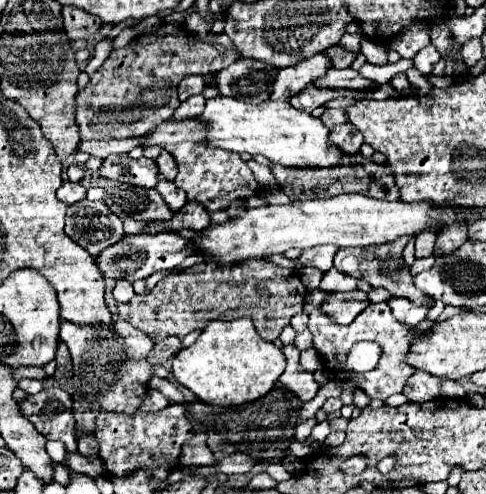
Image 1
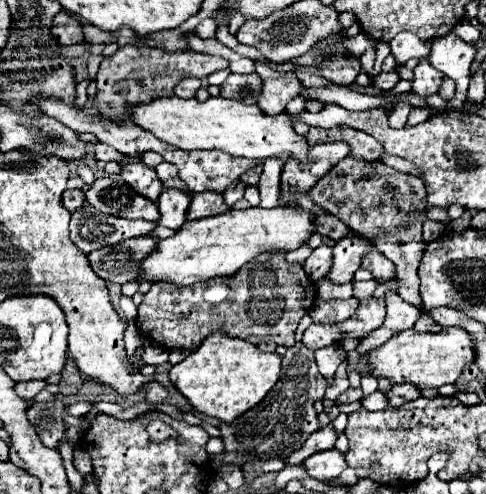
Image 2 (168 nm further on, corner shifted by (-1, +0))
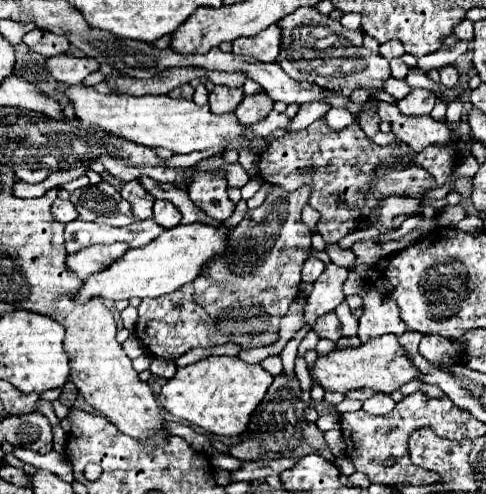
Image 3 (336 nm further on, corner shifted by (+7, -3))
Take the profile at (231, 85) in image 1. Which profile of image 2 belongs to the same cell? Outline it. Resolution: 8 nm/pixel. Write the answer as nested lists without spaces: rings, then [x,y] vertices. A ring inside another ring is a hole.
[[[230,73],[220,87],[220,95],[224,99],[236,99],[240,103],[256,103],[256,99],[260,97],[260,87],[262,87],[262,77],[258,73],[248,73],[248,75]]]

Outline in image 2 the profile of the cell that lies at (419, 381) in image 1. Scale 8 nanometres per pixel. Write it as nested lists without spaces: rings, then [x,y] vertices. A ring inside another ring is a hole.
[[[400,383],[400,385],[394,385],[388,393],[386,393],[388,401],[392,407],[400,407],[408,401],[414,401],[420,397],[420,389],[418,387],[412,387],[412,383]]]

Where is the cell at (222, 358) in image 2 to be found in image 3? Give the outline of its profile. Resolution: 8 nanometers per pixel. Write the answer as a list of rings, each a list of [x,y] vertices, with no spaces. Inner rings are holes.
[[[210,356],[186,368],[178,368],[176,376],[162,386],[162,408],[194,426],[204,428],[210,434],[234,438],[244,434],[252,412],[262,402],[272,376],[260,364],[246,364],[238,356]]]

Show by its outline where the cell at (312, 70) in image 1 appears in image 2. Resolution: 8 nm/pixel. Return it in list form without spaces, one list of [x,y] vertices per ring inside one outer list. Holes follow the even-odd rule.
[[[296,75],[264,79],[258,107],[268,115],[278,115],[286,109],[286,103],[298,95],[300,89],[302,89],[302,81]]]

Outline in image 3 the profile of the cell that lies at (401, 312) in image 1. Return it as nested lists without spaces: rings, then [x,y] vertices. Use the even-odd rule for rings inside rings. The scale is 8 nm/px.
[[[366,284],[360,292],[360,298],[364,302],[364,312],[358,320],[358,338],[362,342],[368,342],[370,338],[378,338],[384,334],[402,336],[406,332],[406,326],[400,320],[398,306],[390,298],[384,298],[380,290]]]

